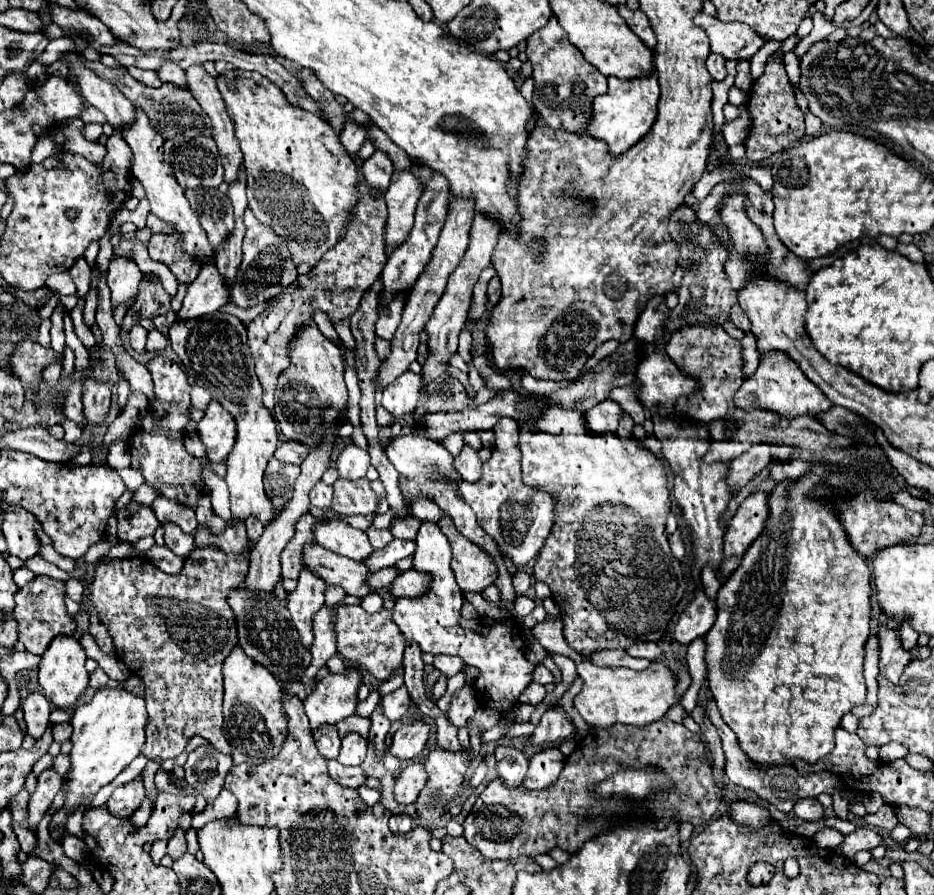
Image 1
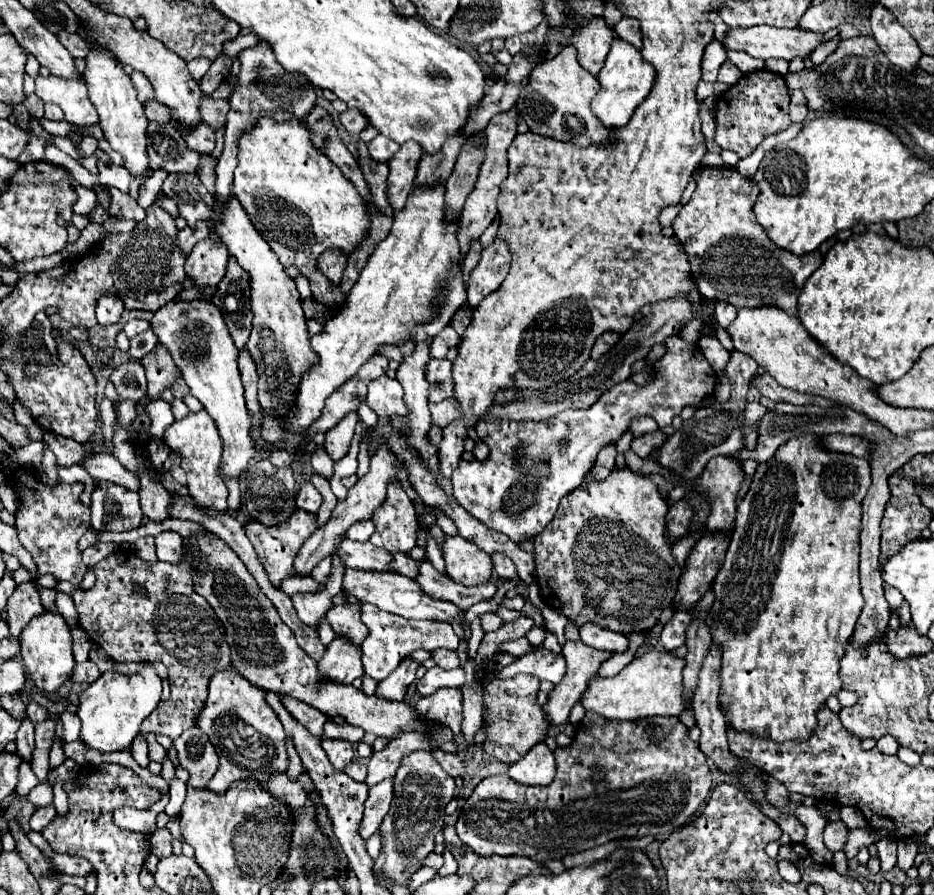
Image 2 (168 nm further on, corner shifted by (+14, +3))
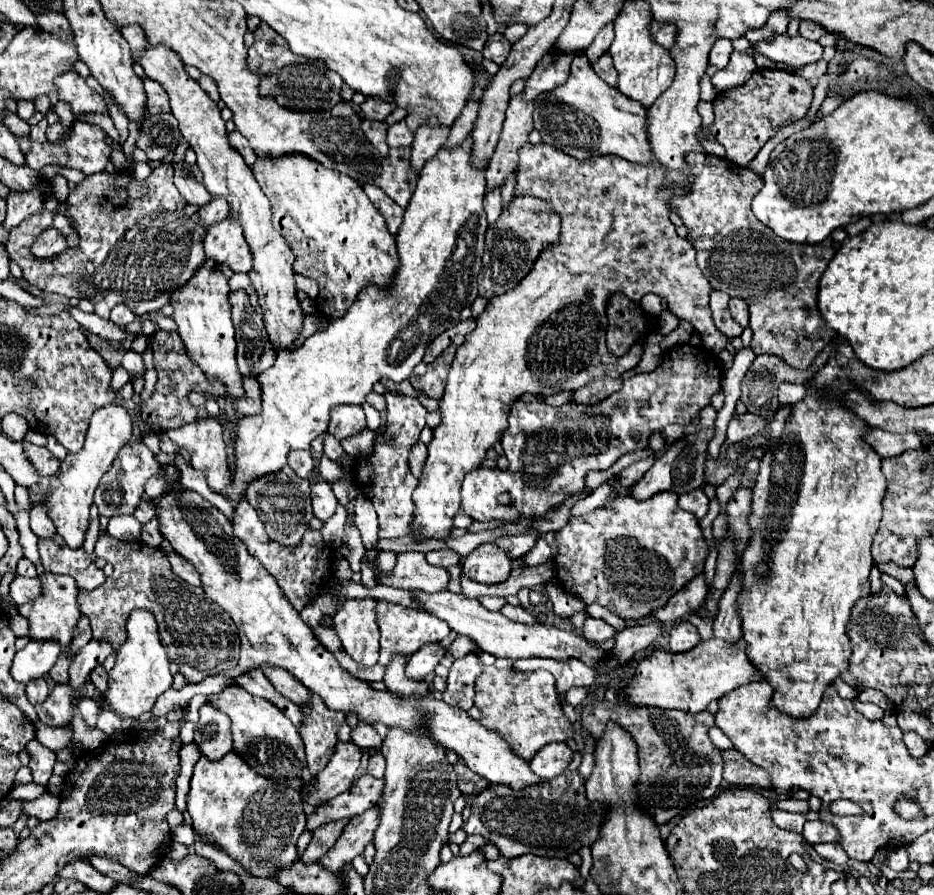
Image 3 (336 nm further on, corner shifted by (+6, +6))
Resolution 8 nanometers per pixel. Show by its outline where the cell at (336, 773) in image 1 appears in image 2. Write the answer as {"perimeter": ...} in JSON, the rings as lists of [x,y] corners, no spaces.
{"perimeter":[[[352,761],[344,767],[344,773],[352,777],[354,781],[364,781],[366,779],[366,763],[364,761]]]}

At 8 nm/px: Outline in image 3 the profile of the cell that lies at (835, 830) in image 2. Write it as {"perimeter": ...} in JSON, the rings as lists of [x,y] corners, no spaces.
{"perimeter":[[[814,820],[814,822],[804,824],[804,838],[810,844],[838,842],[838,832],[834,832],[834,826],[830,826],[830,824],[822,822],[822,820]]]}

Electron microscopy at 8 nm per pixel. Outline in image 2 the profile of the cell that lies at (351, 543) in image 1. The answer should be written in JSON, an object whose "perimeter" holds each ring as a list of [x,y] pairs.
{"perimeter":[[[352,539],[340,541],[338,557],[344,561],[346,567],[364,569],[364,571],[386,571],[388,563],[392,561],[392,555],[388,551],[374,547],[370,541],[360,543]]]}

